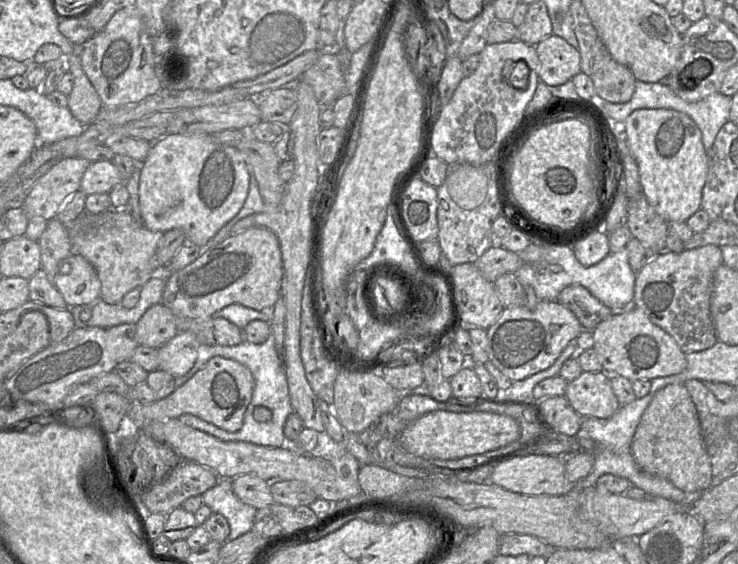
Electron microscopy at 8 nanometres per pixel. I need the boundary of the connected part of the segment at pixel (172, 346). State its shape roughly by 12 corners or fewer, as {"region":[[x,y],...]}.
{"region":[[178,332],[158,348],[159,369],[187,374],[199,346],[193,333]]}

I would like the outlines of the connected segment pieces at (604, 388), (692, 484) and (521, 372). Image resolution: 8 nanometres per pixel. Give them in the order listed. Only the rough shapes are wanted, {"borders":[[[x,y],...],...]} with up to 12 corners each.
{"borders":[[[583,371],[564,396],[580,416],[606,419],[620,406],[610,374]],[[683,384],[653,395],[631,452],[684,492],[713,485]],[[558,301],[507,307],[488,359],[511,381],[549,368],[582,330]]]}

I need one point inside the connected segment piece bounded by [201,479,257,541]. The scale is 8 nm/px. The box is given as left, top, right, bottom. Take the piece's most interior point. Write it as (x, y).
(221, 499)

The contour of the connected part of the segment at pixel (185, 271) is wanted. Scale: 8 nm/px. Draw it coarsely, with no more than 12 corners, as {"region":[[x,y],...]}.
{"region":[[264,227],[168,272],[162,303],[208,318],[230,304],[270,311],[282,255]]}

